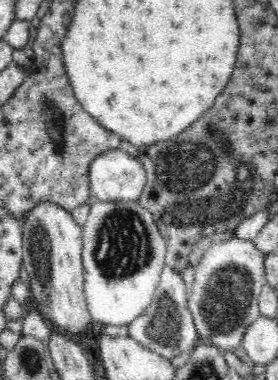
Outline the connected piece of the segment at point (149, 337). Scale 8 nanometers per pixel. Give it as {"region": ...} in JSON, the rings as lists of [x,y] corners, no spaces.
{"region":[[[166,265],[150,306],[129,325],[133,340],[168,361],[192,350],[200,342],[200,337],[189,309],[188,291],[181,273]]]}

